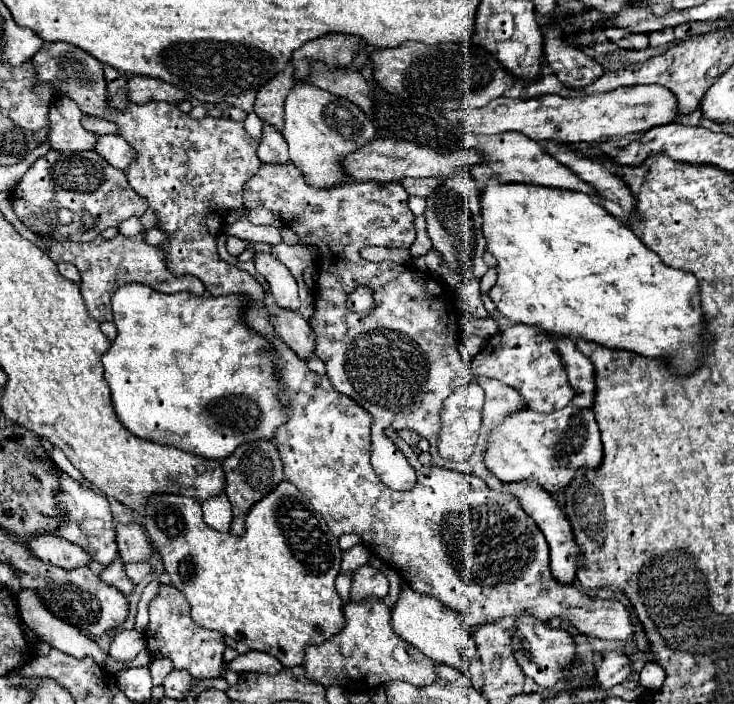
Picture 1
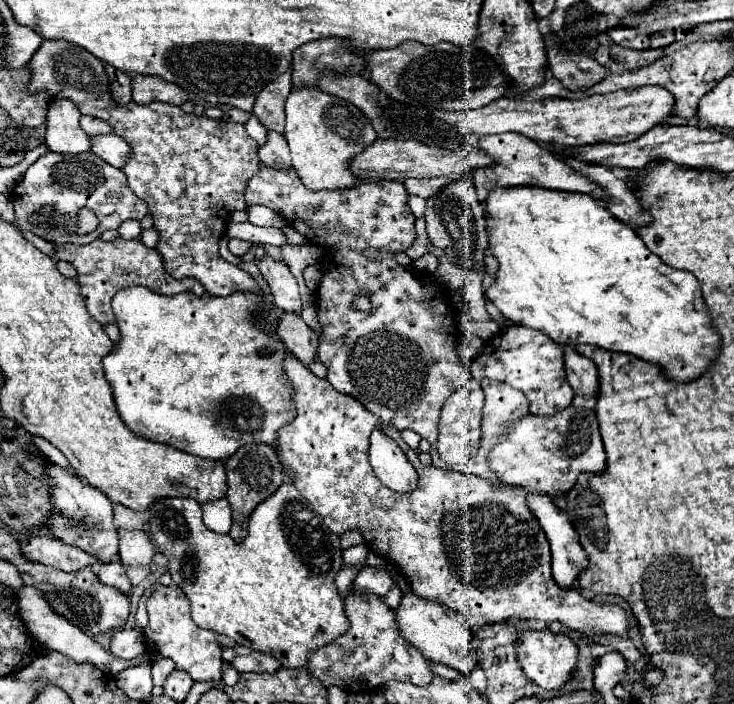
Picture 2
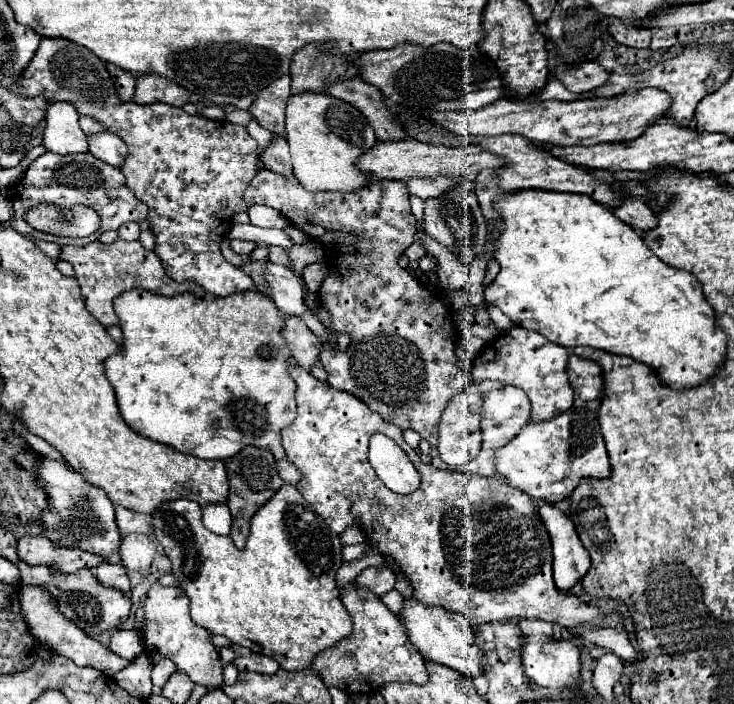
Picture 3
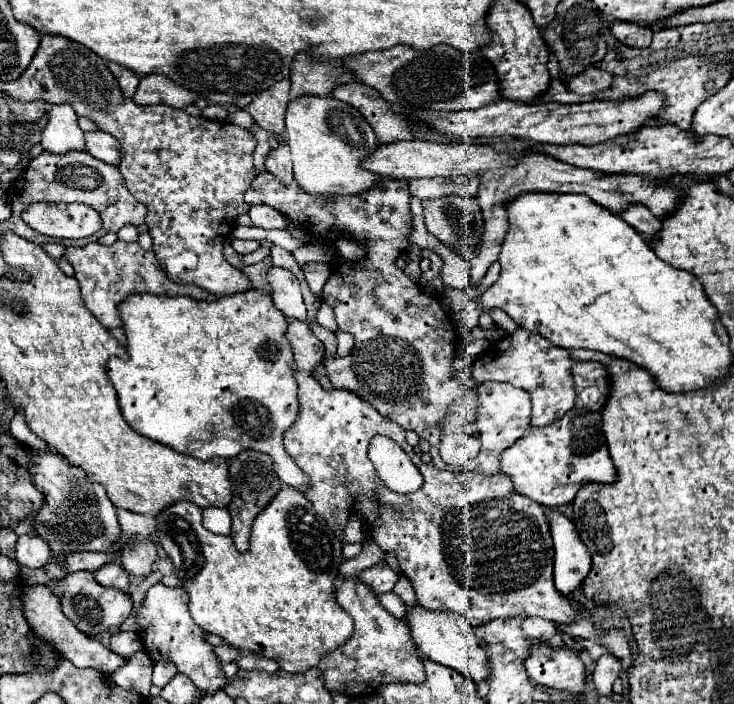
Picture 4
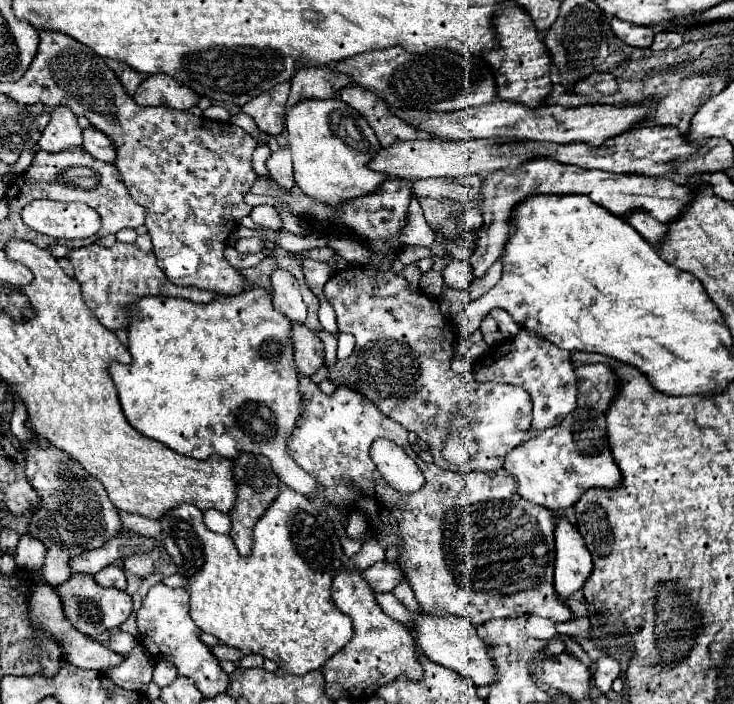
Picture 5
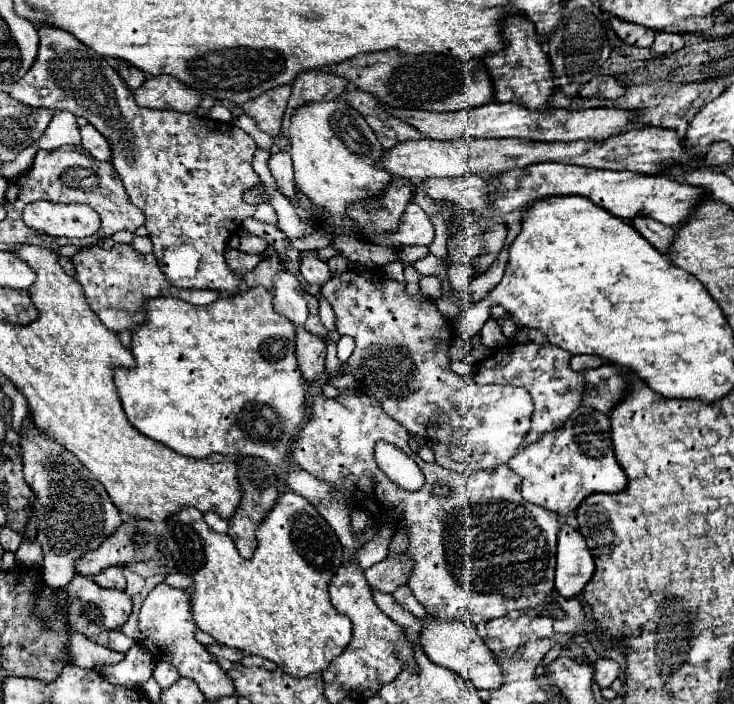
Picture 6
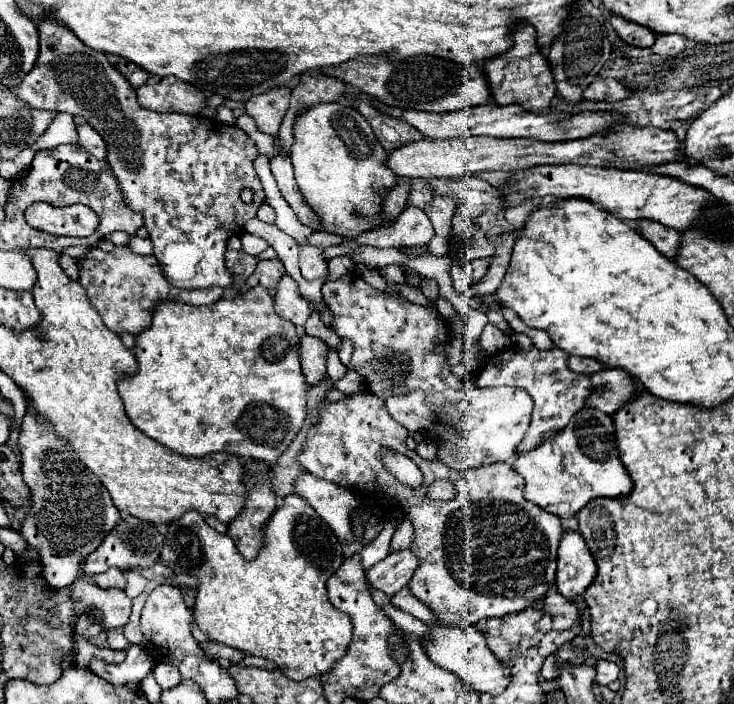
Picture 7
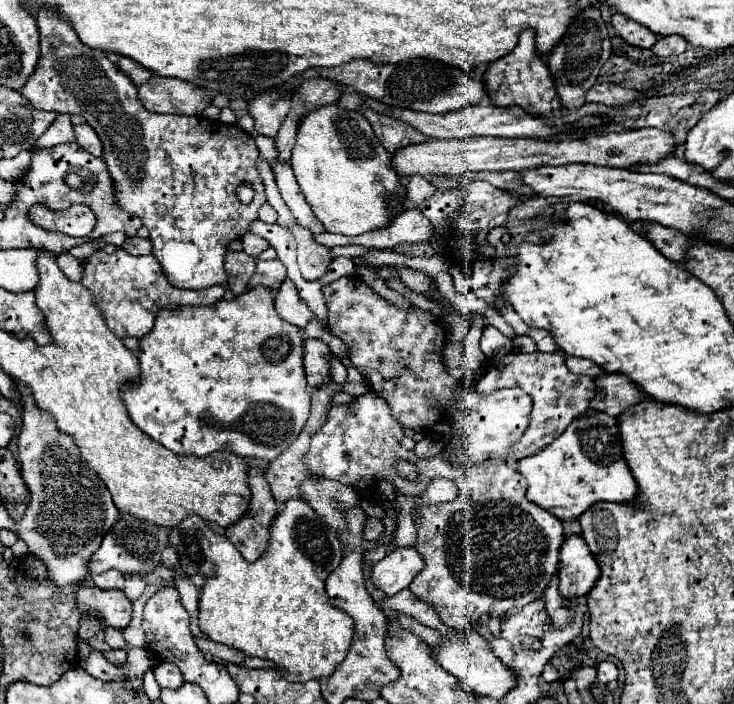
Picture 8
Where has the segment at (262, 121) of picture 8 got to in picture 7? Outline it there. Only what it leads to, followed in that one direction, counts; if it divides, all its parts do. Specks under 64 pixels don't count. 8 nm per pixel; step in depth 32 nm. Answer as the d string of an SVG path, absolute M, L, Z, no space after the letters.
M272 88L246 102L246 114L256 120L260 132L276 136L290 106L290 88Z

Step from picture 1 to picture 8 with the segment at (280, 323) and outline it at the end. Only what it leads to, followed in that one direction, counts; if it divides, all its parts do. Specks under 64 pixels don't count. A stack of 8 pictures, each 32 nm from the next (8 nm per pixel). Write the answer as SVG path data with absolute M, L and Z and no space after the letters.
M310 338L306 340L306 352L304 352L304 368L306 368L306 378L312 388L326 386L332 376L330 376L330 358L332 352L326 346L326 342Z

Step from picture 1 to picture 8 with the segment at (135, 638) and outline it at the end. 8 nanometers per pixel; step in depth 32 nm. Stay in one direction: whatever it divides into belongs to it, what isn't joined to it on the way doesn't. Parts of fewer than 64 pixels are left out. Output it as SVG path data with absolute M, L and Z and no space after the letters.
M106 628L106 636L104 638L106 638L106 644L110 648L126 648L122 630L118 630L118 628Z

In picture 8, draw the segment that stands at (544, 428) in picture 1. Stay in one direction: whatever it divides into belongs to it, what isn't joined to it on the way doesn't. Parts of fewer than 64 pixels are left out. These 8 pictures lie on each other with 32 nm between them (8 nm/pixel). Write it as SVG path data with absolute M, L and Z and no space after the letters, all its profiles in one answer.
M594 410L578 416L554 444L536 456L520 460L518 472L528 482L528 500L568 522L576 522L596 502L634 506L634 498L638 496L638 484L624 460L618 418Z

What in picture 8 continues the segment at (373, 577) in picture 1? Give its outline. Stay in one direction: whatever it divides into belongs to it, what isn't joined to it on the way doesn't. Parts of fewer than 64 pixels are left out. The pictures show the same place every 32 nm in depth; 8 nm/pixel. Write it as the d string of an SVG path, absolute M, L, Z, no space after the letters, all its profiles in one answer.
M396 548L372 566L372 582L386 596L394 596L402 588L408 588L422 568L424 558L416 548Z

